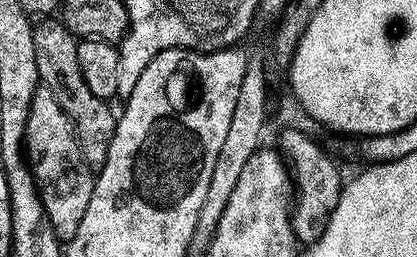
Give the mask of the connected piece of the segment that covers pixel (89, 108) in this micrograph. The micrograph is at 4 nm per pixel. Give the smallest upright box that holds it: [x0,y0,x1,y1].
[33,16,116,170]

